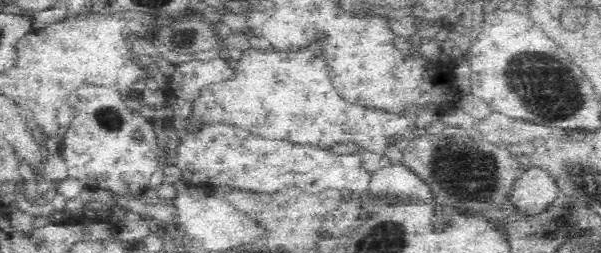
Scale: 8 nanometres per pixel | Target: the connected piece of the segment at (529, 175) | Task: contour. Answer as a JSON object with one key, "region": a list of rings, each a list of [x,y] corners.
{"region":[[[525,166],[518,179],[513,183],[511,203],[517,211],[527,215],[542,215],[559,197],[557,184],[550,173],[539,167]]]}

